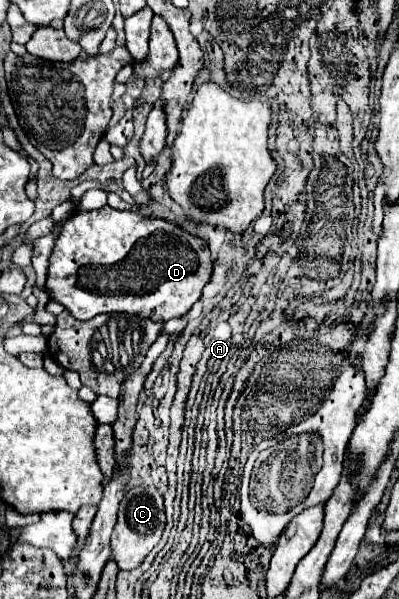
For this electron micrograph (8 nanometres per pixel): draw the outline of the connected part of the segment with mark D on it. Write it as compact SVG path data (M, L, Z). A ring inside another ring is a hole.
M110 206L90 212L76 212L64 222L62 234L50 256L48 280L50 298L58 300L78 320L90 320L102 312L126 312L154 322L166 322L170 318L184 316L194 302L202 296L202 288L212 276L212 262L208 244L196 236L182 232L178 226L160 220L146 218L130 212L120 212Z

